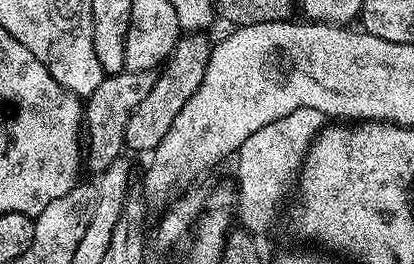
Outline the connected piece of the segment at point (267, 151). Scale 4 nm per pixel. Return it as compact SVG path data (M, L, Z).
M311 108L292 110L292 114L284 114L284 118L276 118L276 122L268 122L268 126L256 130L256 134L252 134L252 138L248 138L244 146L238 148L236 220L256 238L262 238L262 235L273 226L282 203L284 208L295 187L311 142L316 139L327 123L327 116L320 114L320 110Z

